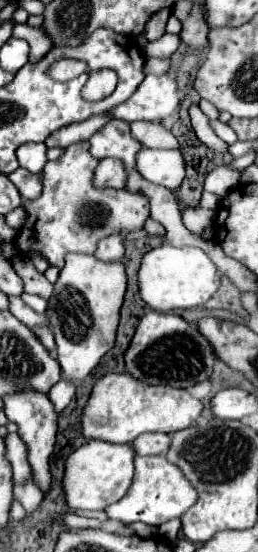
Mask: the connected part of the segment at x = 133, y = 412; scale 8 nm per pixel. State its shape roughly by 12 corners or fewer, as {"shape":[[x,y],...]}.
{"shape":[[106,374],[82,414],[86,438],[130,444],[192,426],[188,390]]}

